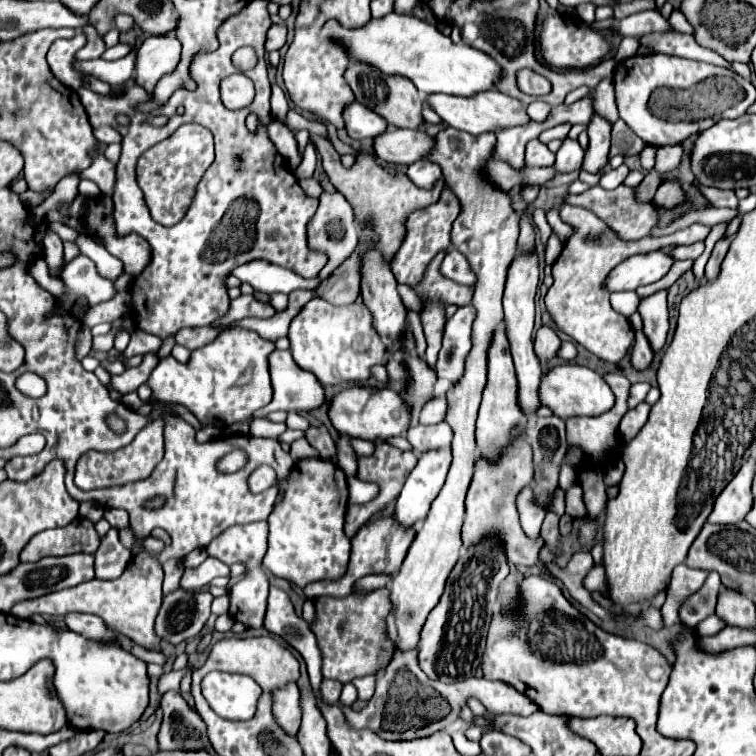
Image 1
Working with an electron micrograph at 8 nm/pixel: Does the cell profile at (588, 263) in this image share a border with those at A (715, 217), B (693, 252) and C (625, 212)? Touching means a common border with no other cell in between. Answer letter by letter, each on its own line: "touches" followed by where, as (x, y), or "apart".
A: touches (689, 225)
B: touches (687, 244)
C: touches (604, 223)

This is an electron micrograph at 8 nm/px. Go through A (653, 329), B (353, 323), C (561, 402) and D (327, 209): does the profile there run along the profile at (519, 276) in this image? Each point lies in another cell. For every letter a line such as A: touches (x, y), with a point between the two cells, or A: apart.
A: apart
B: apart
C: touches (538, 388)
D: apart

